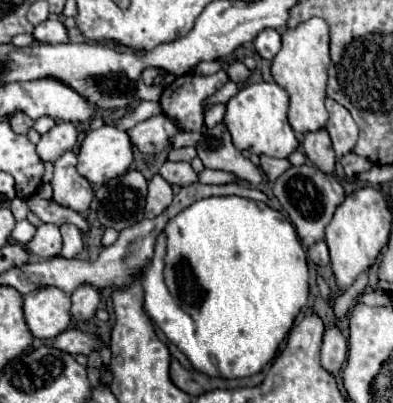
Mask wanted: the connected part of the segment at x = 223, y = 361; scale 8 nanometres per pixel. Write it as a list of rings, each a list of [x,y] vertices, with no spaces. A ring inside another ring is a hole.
[[[237,195],[205,197],[205,199],[199,199],[193,205],[189,205],[179,215],[175,215],[167,223],[167,227],[160,233],[159,237],[157,237],[153,261],[151,261],[151,265],[149,265],[149,269],[147,269],[145,277],[143,277],[143,289],[145,289],[145,311],[149,313],[149,317],[153,319],[153,323],[167,335],[167,339],[171,343],[175,343],[185,353],[185,357],[191,361],[191,365],[195,369],[199,369],[199,371],[203,371],[207,375],[213,375],[213,377],[219,375],[219,377],[227,377],[227,379],[239,379],[239,377],[249,377],[249,375],[259,373],[275,357],[275,353],[279,349],[279,343],[287,337],[289,329],[293,327],[293,321],[295,321],[297,313],[307,303],[307,297],[309,297],[309,269],[307,269],[307,257],[305,257],[305,251],[303,251],[303,247],[299,243],[299,237],[297,237],[295,227],[279,211],[271,209],[263,201],[253,201],[253,199],[245,199],[245,197],[237,197]],[[163,273],[165,273],[165,277],[173,275],[175,291],[177,291],[175,297],[167,291],[165,281],[163,281]]]

